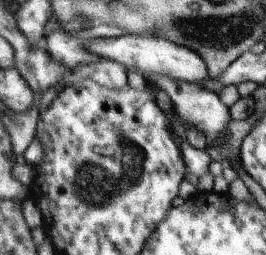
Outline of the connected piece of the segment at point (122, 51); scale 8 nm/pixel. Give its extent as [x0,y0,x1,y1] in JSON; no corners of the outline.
[91,34,211,83]

